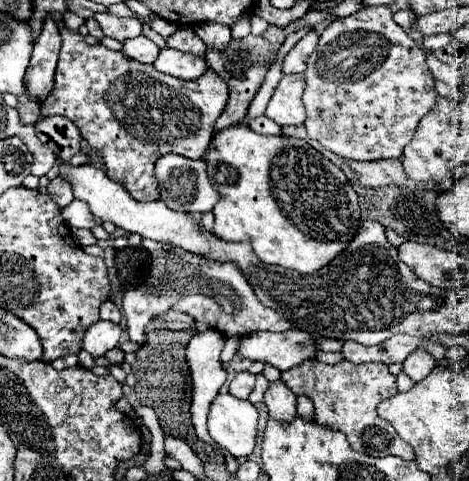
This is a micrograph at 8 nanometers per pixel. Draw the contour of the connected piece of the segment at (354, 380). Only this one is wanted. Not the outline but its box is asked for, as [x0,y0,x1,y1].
[281,360,415,460]

